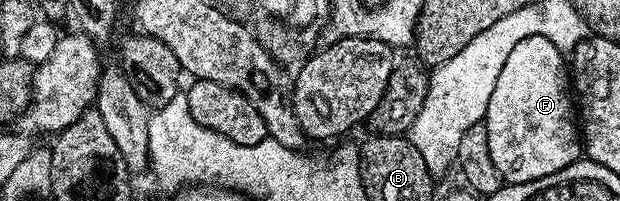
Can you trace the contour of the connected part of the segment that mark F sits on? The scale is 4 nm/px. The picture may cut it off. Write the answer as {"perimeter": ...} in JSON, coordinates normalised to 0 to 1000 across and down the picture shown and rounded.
{"perimeter":[[[881,174],[845,189],[819,264],[784,547],[794,801],[816,910],[887,876],[939,781],[939,682],[919,532],[923,463],[911,269]]]}

